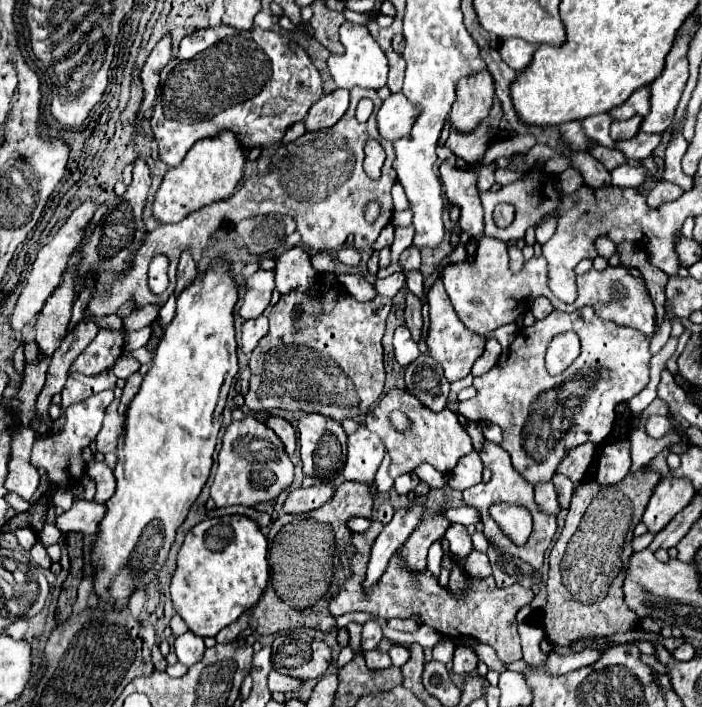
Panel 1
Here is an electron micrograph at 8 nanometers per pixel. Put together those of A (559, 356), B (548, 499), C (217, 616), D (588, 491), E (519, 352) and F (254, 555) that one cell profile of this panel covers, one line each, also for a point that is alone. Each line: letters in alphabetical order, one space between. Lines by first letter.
A
B
C F
D
E

